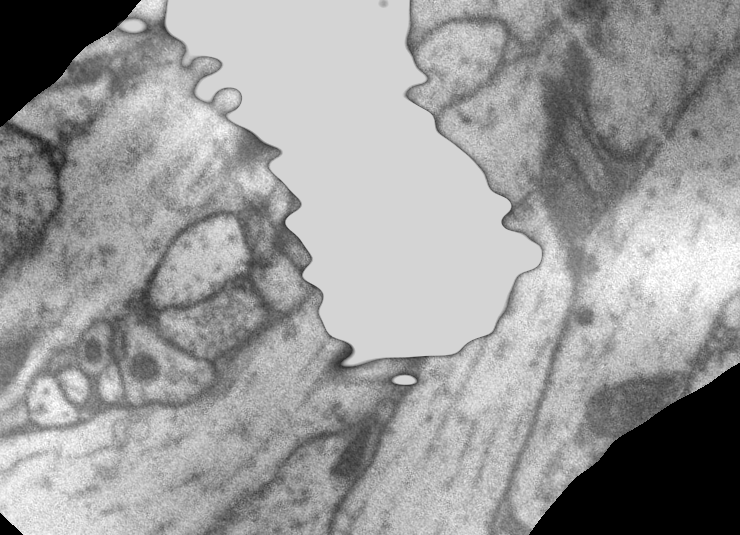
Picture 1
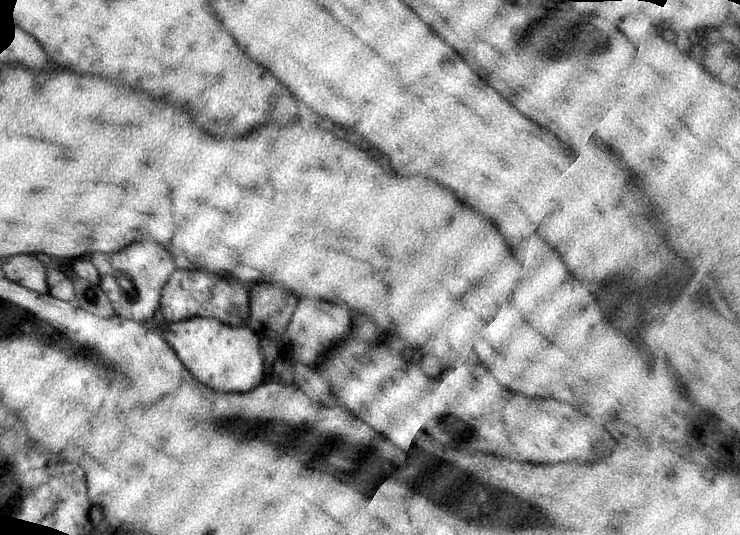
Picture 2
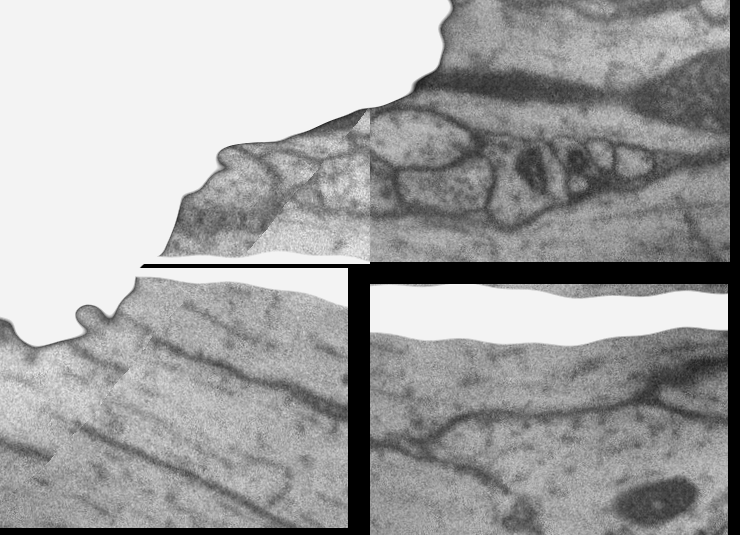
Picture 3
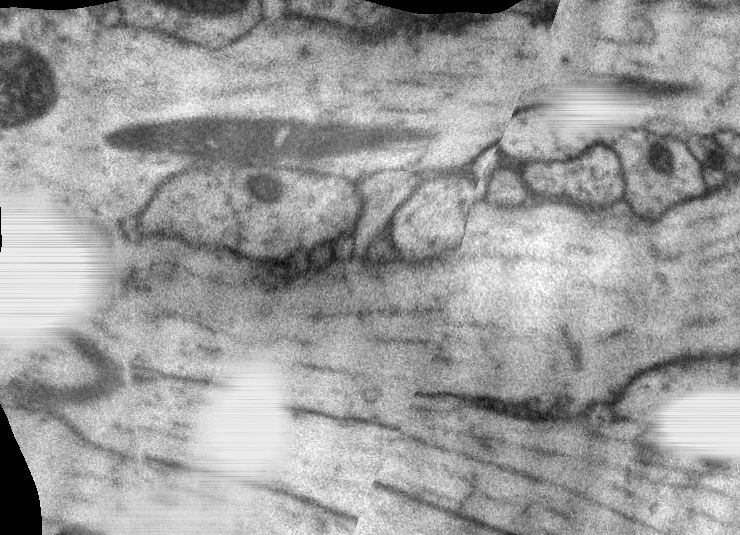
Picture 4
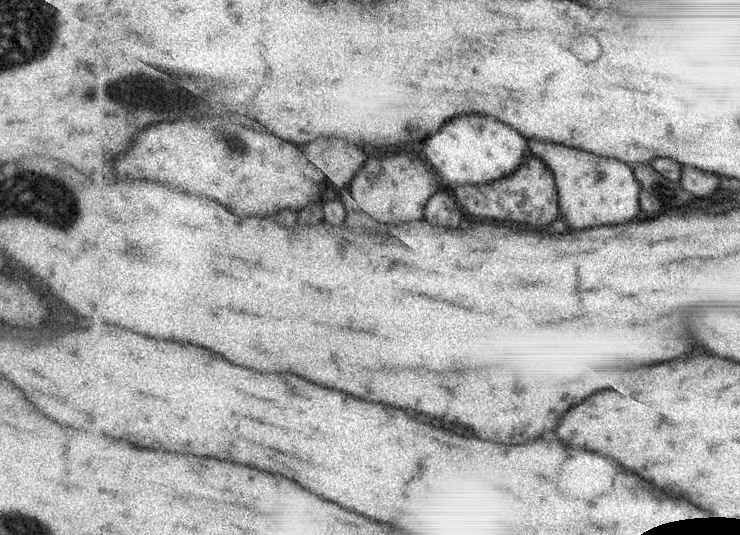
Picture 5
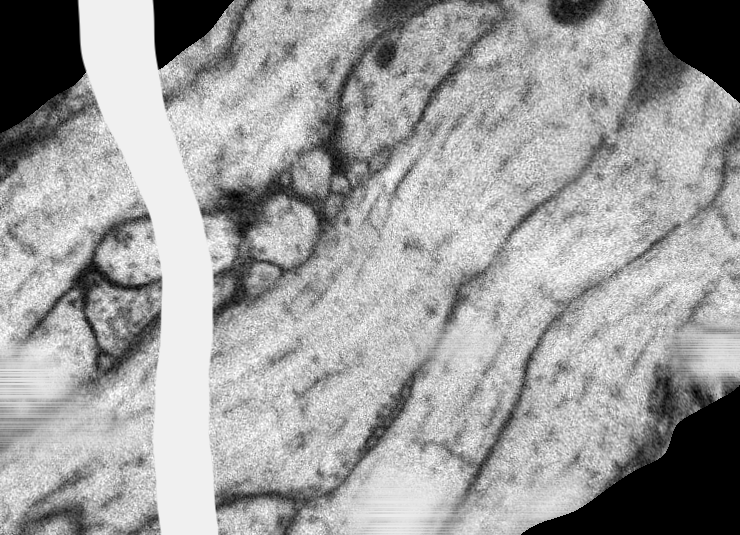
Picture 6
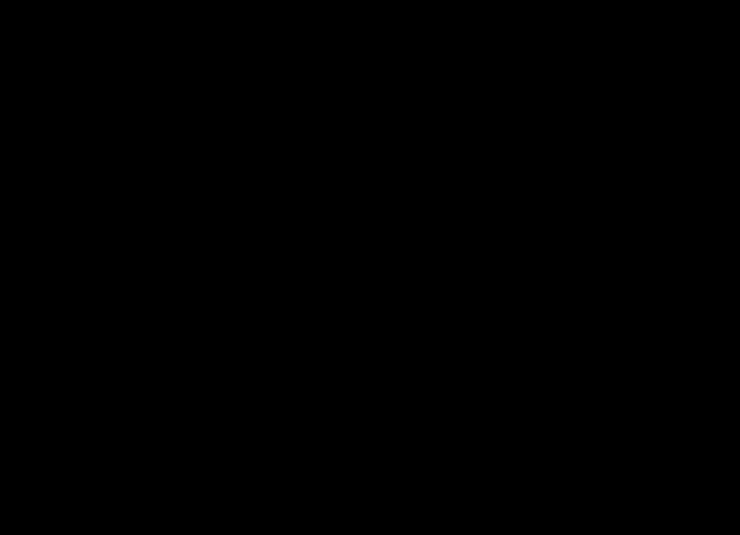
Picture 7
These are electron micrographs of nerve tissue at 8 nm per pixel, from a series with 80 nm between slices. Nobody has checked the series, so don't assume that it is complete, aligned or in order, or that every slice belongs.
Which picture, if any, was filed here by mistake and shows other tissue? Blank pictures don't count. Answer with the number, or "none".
none

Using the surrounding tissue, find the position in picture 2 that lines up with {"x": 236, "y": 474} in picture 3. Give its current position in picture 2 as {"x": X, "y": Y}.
{"x": 478, "y": 95}

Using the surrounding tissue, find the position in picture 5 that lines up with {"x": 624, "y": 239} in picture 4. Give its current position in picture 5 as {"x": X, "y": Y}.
{"x": 552, "y": 260}

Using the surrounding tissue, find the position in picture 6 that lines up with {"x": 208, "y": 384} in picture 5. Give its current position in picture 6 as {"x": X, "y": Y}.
{"x": 536, "y": 248}

